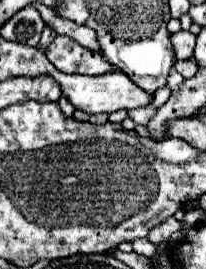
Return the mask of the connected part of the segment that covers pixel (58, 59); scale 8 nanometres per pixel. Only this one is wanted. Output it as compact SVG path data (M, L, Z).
M57 35L53 43L45 51L47 59L61 71L61 73L83 73L83 75L103 75L113 71L113 65L99 53L87 51L79 47L73 39Z

